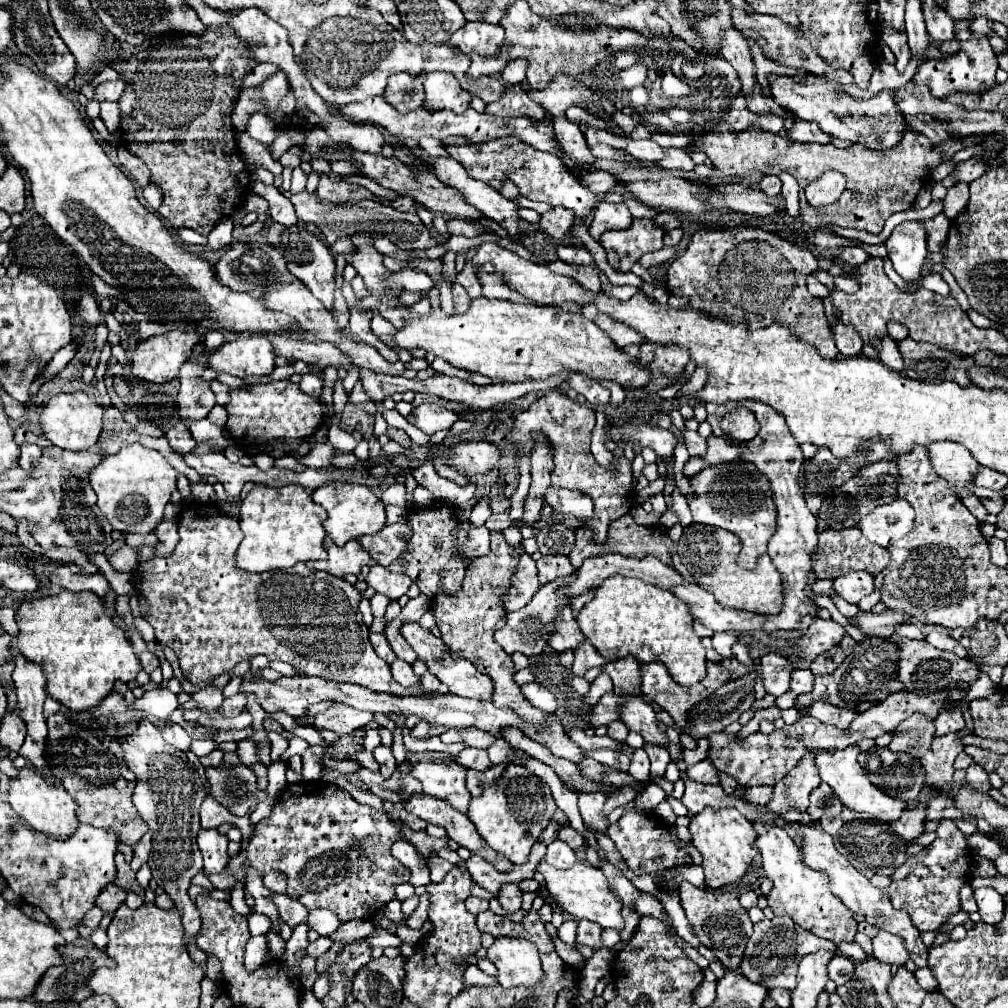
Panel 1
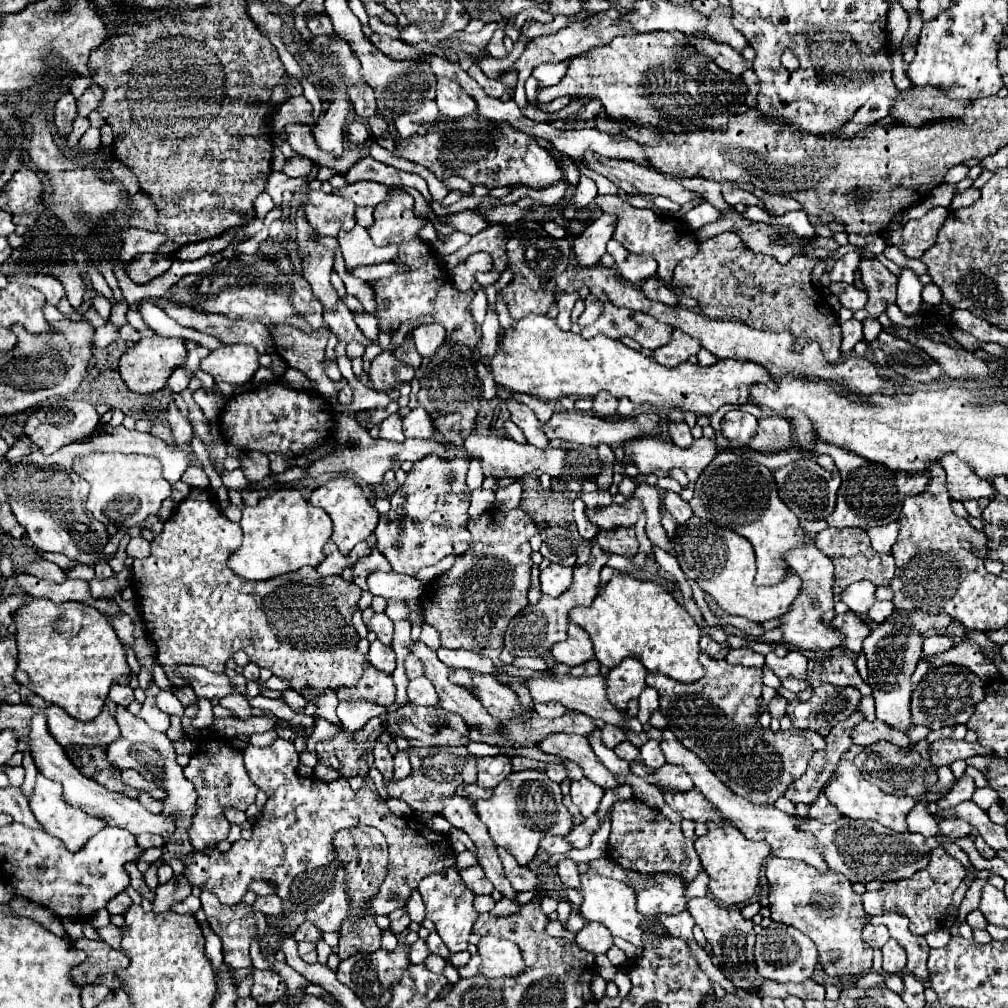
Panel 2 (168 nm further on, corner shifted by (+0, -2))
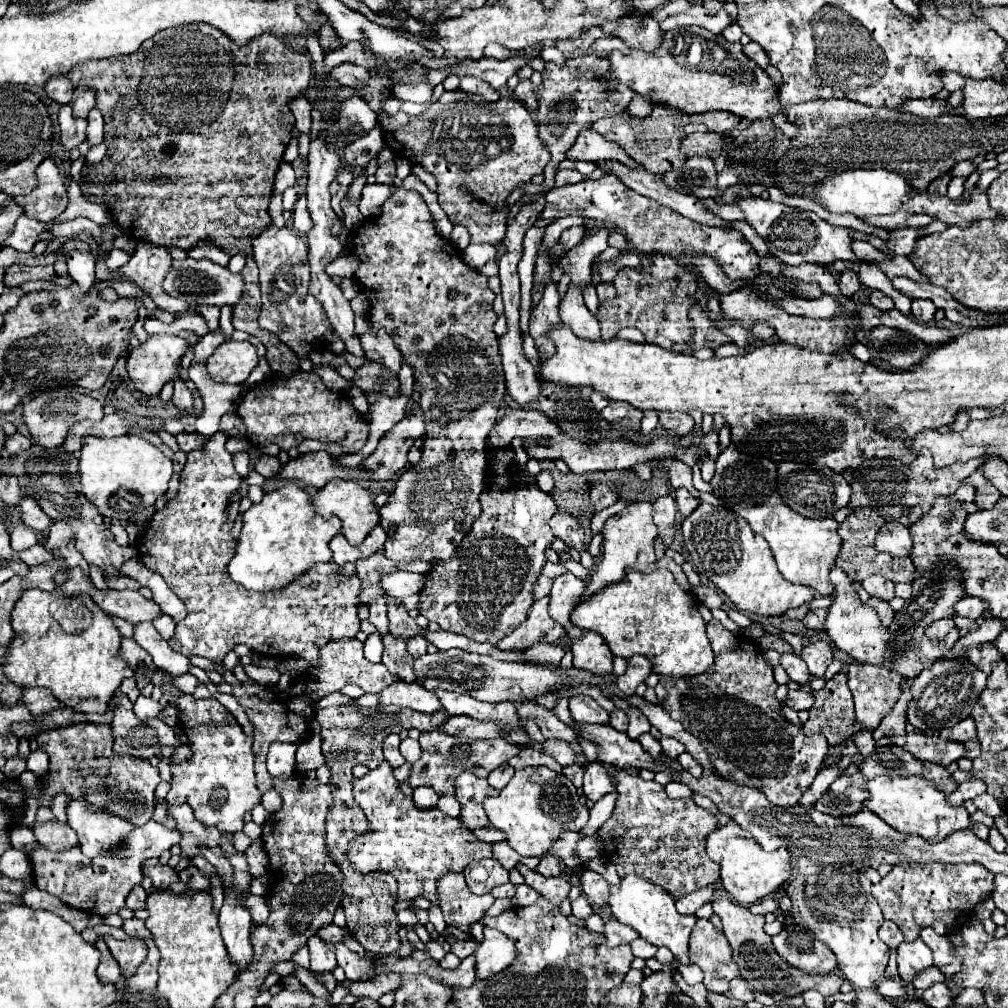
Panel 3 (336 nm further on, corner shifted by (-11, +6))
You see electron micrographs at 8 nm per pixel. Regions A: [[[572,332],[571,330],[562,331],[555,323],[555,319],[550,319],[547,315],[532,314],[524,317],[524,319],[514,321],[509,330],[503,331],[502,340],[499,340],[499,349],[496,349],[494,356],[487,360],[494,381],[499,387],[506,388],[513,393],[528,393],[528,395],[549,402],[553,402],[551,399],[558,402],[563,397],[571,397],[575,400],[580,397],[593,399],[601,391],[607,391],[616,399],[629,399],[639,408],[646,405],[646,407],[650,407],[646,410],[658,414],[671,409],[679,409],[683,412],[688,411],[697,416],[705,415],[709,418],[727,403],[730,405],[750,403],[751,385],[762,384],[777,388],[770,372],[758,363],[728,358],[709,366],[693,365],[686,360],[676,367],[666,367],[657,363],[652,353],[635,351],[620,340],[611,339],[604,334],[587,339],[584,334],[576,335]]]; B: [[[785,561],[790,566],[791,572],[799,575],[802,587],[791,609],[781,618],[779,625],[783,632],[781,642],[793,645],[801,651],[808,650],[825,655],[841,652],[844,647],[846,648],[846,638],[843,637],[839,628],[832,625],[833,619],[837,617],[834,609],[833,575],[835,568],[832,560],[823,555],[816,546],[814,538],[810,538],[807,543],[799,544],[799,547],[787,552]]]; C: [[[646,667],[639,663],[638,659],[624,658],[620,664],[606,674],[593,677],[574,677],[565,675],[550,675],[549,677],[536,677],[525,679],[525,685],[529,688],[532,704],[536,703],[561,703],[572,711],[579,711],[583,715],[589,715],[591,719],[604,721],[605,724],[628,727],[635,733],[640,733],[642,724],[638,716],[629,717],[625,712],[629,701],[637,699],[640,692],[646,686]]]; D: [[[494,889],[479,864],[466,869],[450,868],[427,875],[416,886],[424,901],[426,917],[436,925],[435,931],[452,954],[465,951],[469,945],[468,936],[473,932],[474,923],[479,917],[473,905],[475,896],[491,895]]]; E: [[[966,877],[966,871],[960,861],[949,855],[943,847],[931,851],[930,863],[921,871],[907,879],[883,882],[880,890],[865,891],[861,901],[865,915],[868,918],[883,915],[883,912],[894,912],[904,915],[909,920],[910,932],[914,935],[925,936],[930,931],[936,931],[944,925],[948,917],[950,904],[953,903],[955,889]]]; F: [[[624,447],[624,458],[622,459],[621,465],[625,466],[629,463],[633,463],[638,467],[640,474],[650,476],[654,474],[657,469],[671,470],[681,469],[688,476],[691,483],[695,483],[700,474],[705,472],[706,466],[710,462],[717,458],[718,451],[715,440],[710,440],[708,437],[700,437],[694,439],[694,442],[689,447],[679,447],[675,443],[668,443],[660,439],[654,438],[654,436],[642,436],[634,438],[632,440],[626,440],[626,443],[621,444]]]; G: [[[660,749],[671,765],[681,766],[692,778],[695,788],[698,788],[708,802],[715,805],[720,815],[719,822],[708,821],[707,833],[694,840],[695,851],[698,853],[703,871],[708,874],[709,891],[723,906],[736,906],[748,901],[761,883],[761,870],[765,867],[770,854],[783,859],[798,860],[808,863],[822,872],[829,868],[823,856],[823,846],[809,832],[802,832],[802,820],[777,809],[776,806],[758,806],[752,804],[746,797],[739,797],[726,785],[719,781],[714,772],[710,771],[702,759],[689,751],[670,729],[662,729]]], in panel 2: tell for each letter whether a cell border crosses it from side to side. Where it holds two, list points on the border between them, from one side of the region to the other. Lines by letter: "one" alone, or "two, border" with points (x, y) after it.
A: one
B: one
C: two, border (605, 676), (604, 685), (608, 699), (619, 709), (624, 710)
D: two, border (459, 870), (461, 881), (475, 895)
E: one
F: one
G: two, border (721, 820), (730, 822), (747, 838), (762, 839), (769, 846), (772, 853)

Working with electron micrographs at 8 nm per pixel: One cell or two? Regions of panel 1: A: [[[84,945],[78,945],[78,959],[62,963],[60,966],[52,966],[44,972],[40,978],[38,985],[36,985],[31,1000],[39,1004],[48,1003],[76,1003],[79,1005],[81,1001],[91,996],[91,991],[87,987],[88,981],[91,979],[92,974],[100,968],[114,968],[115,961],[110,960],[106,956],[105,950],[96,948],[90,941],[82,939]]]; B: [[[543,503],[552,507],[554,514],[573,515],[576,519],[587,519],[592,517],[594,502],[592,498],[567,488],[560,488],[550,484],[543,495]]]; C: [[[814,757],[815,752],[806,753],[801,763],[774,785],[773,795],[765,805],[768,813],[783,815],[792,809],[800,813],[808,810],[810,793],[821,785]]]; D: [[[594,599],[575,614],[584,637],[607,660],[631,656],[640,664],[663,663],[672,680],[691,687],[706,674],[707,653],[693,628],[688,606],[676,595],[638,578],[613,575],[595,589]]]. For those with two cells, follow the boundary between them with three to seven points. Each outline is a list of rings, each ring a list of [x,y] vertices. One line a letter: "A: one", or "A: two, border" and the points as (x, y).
A: one
B: one
C: one
D: one

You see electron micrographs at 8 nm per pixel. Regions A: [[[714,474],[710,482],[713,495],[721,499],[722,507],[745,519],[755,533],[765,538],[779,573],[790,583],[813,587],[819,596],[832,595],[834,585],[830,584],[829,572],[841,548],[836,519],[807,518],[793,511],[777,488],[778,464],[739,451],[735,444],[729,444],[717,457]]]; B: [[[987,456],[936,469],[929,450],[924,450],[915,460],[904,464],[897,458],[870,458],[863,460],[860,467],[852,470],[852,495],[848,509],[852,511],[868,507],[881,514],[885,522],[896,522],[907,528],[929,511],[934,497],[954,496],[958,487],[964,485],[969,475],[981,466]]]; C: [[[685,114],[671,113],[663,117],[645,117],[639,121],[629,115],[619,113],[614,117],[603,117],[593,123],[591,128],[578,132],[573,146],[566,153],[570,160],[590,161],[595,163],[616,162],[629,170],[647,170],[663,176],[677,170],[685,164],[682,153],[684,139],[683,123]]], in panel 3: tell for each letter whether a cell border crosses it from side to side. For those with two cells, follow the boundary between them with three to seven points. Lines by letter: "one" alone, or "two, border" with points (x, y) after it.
A: one
B: one
C: two, border (591, 127), (607, 139), (616, 142), (636, 159), (643, 168)

